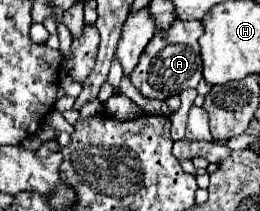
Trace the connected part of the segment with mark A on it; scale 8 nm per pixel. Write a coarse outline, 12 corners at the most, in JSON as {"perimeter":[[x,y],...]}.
{"perimeter":[[202,21],[156,33],[134,87],[168,99],[202,81]]}

